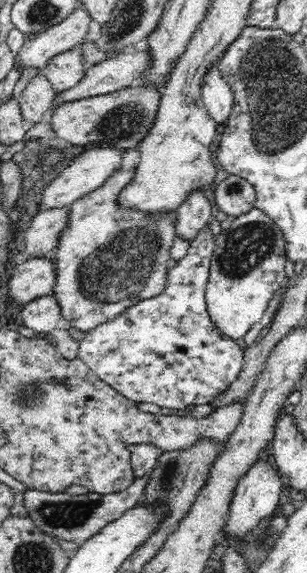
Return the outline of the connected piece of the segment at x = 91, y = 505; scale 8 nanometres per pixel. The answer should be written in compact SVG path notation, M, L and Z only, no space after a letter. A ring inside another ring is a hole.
M149 474L136 478L125 490L107 494L88 492L81 495L69 495L64 492L52 493L28 488L22 491L23 504L28 511L26 517L29 517L45 534L82 543L98 533L103 526L119 518L131 506L140 503L148 481L150 481Z

